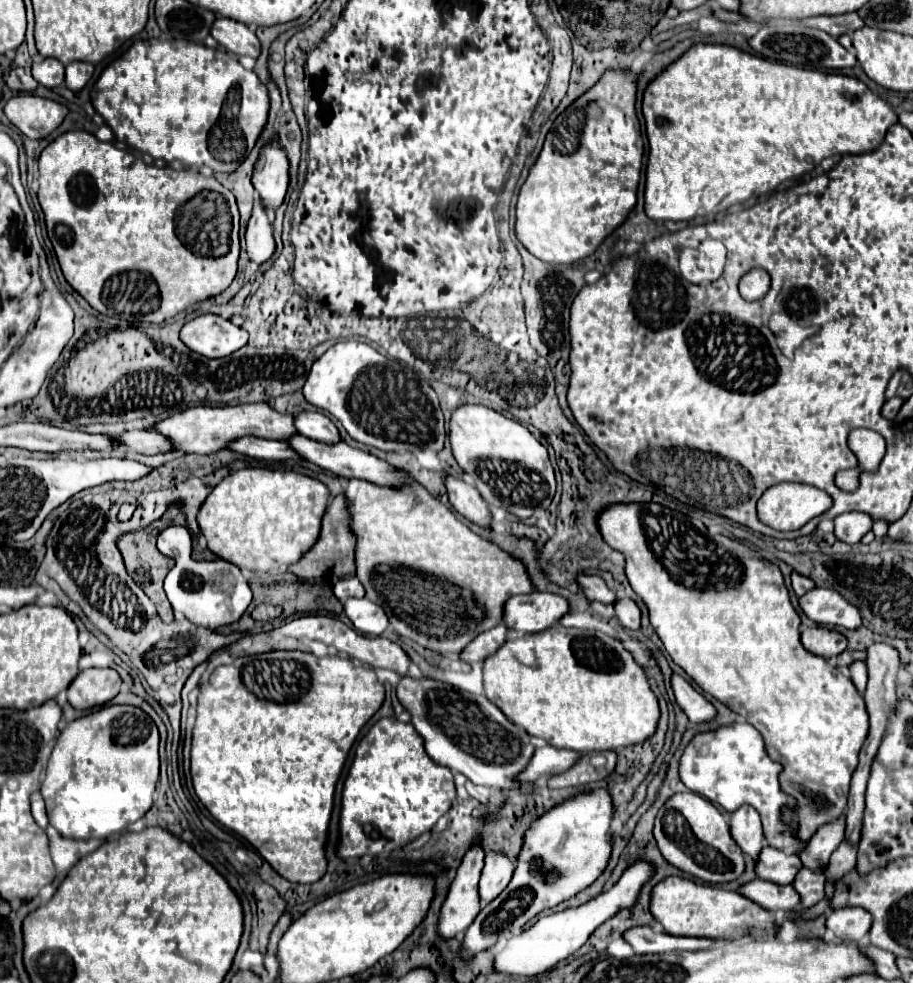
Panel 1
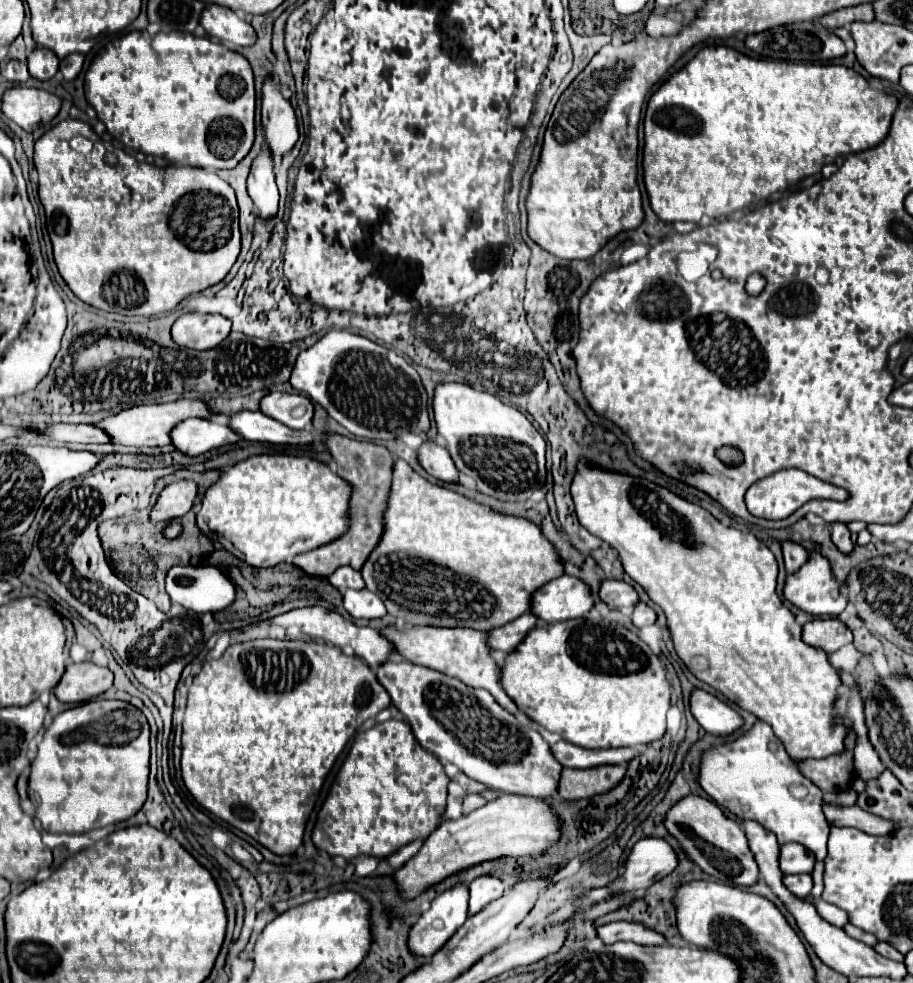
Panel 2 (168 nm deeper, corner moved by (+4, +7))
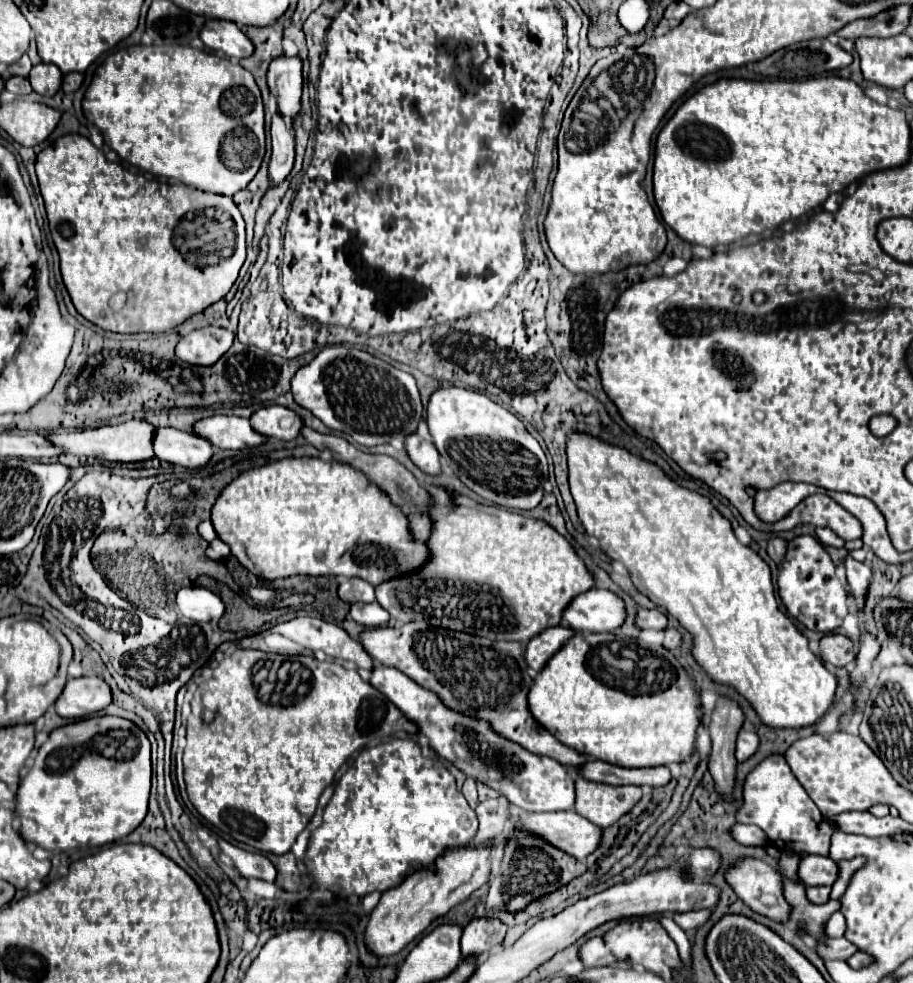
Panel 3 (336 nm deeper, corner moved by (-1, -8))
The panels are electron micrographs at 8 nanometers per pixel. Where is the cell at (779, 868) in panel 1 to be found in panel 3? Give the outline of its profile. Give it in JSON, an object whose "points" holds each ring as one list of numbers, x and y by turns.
{"points":[[806,855,800,859,800,869,798,869,800,879,810,887,810,885,832,885,838,879,838,865,822,855]]}

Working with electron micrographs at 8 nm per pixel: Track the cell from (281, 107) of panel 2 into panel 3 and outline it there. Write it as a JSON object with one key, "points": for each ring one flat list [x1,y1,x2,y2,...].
{"points":[[280,55,270,63,268,85,276,97,278,111,286,119,294,119,300,111,300,93,302,93,302,59,298,55,286,57]]}

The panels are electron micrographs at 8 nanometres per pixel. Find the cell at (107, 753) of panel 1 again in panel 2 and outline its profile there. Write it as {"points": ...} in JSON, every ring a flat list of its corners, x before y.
{"points":[[93,700,93,702,74,705,69,710,61,712,59,716,55,716,53,724,47,728,43,742,39,744,37,758,31,764,29,798,35,804,35,816,43,824,43,828,47,828,49,832,57,832,57,834,83,834,83,832,89,832,95,828,103,828,103,826,127,820,133,814,137,814,147,798,147,778,149,778,149,724,147,724,147,718,143,716,143,712,135,706,131,706,129,702,121,702,121,700]]}

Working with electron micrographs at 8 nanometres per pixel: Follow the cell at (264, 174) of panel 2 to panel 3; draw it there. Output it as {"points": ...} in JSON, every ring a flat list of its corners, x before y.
{"points":[[276,111,272,117,272,159,270,159,270,181,278,185,288,177,294,165,294,131,288,121]]}

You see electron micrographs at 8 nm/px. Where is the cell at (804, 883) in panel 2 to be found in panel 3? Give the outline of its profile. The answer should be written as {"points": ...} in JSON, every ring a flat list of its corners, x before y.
{"points":[[808,887,806,897,812,903,826,903,830,899,830,891,832,891,832,887]]}

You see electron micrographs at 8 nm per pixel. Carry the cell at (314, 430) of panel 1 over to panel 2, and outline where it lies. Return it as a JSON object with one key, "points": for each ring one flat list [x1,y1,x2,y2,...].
{"points":[[271,392,261,400,261,412,275,418,281,424,287,424,293,430,303,430,313,422,313,402,303,394]]}

